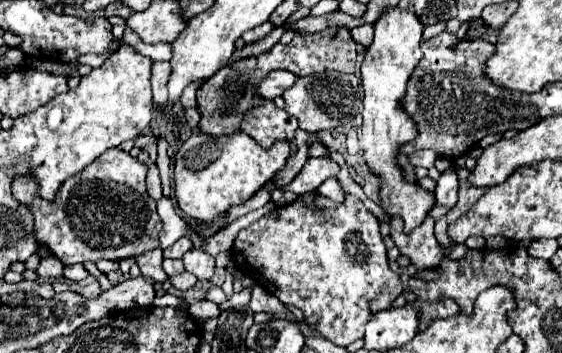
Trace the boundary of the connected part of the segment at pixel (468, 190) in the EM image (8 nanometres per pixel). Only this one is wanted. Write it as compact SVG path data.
M458 169L458 177L460 177L460 199L458 199L458 203L446 215L448 217L448 223L452 223L458 217L462 217L464 211L468 211L486 193L486 187L474 187L474 185L470 185L468 175L470 175L468 169Z

